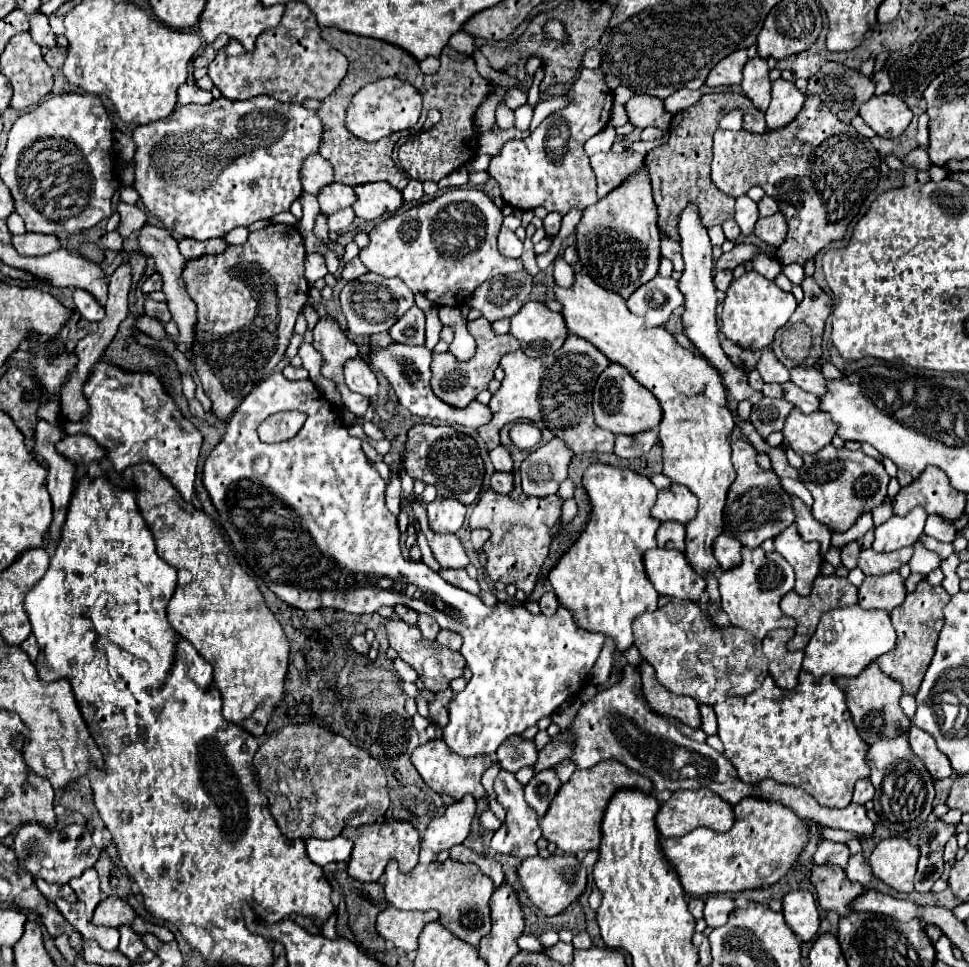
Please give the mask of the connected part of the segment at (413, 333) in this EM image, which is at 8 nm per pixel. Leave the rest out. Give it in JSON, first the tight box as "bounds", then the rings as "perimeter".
{"bounds":[390,305,424,345],"perimeter":[[[412,305],[398,321],[390,327],[390,335],[396,343],[424,345],[424,311]]]}

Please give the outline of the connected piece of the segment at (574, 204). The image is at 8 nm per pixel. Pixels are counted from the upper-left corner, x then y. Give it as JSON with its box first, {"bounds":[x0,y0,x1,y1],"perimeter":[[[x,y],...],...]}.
{"bounds":[490,69,614,215],"perimeter":[[[582,69],[568,95],[572,101],[566,109],[548,115],[526,139],[506,141],[490,161],[490,177],[500,183],[502,199],[514,209],[534,209],[542,205],[548,211],[566,215],[570,209],[584,209],[598,201],[596,179],[590,159],[584,153],[584,143],[608,125],[614,97],[600,69]]]}

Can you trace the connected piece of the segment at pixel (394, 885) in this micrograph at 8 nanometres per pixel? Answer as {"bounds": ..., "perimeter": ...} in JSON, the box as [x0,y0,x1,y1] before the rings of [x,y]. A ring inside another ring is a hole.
{"bounds":[384,859,494,947],"perimeter":[[[452,859],[444,863],[430,863],[422,865],[418,863],[416,869],[408,875],[398,871],[396,861],[388,863],[384,873],[384,891],[386,901],[398,909],[418,909],[418,911],[430,911],[436,909],[440,913],[440,923],[452,931],[462,941],[470,943],[472,947],[478,947],[480,939],[490,933],[490,897],[494,893],[492,879],[480,873],[476,865],[470,863],[456,863]]]}

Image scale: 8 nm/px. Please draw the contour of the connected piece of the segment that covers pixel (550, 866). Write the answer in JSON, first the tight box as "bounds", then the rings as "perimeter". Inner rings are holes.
{"bounds":[518,855,586,915],"perimeter":[[[550,855],[548,859],[542,857],[528,857],[518,869],[520,881],[530,897],[530,901],[542,909],[546,915],[562,913],[570,903],[578,901],[586,891],[586,867],[580,863],[576,855]]]}

